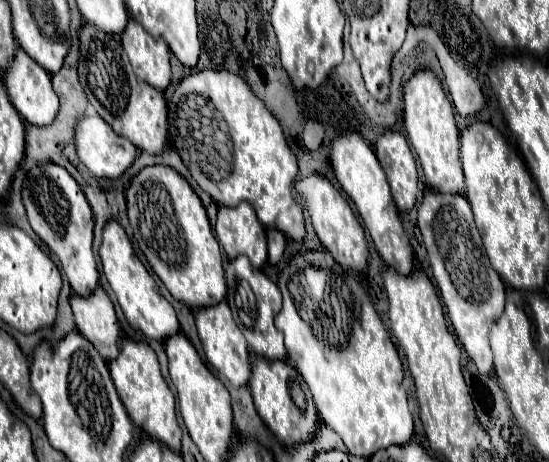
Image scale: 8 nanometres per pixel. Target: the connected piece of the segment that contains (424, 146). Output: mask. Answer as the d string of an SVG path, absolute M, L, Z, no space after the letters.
M419 69L403 87L405 99L405 131L421 161L425 183L439 193L463 193L463 169L459 151L459 129L455 125L453 107L441 87L441 81L431 69Z

